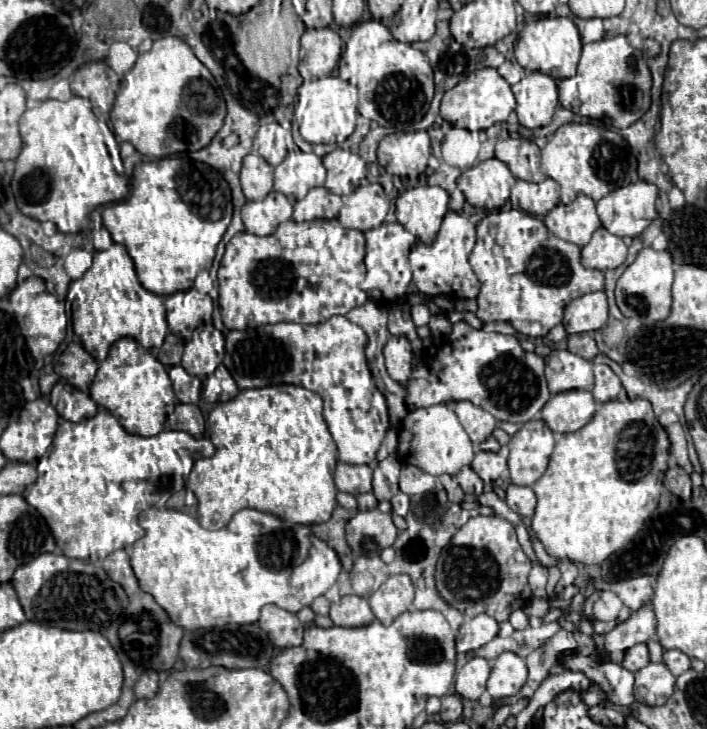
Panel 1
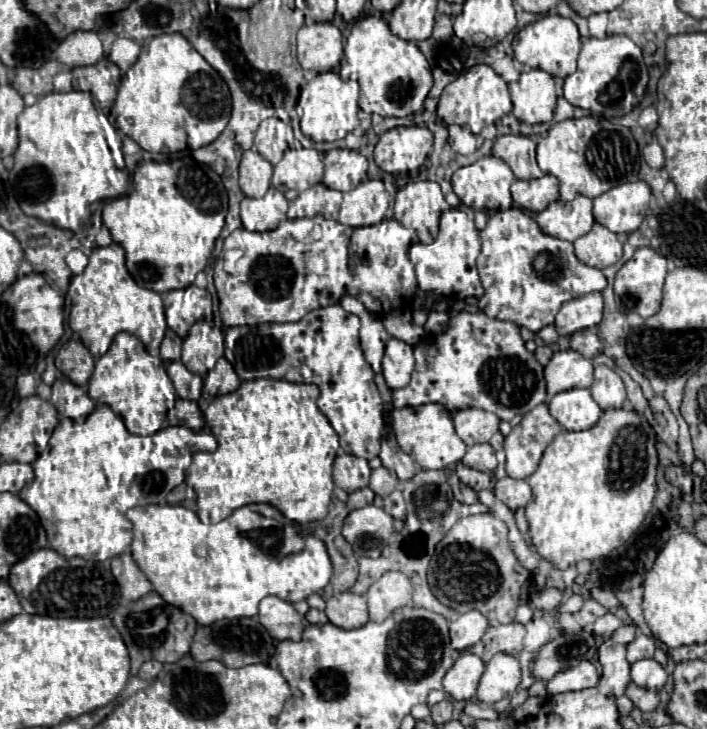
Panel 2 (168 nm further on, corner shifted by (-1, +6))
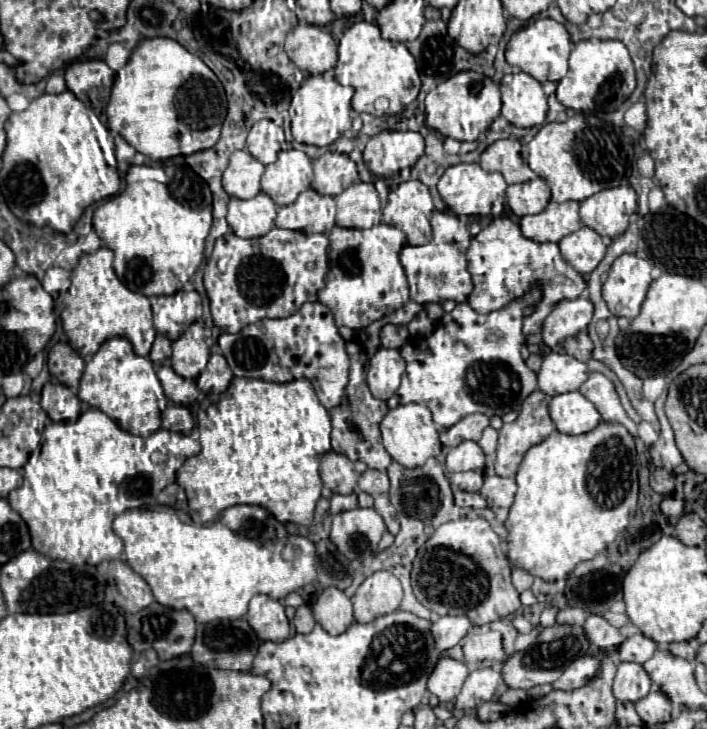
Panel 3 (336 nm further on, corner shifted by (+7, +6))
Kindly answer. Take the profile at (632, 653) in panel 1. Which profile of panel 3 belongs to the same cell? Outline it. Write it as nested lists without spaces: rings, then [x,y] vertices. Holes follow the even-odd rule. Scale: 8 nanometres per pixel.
[[[634,634],[632,638],[626,638],[620,646],[618,646],[618,656],[622,662],[638,662],[644,664],[648,658],[652,658],[652,654],[656,652],[656,642],[652,642],[650,638],[642,636],[642,634]]]

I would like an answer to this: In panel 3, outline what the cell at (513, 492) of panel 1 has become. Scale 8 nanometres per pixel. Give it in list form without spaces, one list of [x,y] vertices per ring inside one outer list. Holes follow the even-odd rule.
[[[492,476],[484,478],[484,486],[480,490],[482,498],[488,502],[488,506],[512,506],[516,496],[516,480],[514,478],[502,478]]]

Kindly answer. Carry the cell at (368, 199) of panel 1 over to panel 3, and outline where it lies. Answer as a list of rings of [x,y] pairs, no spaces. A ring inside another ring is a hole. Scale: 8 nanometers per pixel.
[[[356,182],[336,196],[336,226],[372,228],[380,222],[380,198],[374,184]]]

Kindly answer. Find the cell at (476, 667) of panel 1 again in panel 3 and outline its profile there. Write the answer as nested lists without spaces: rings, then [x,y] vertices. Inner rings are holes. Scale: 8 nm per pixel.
[[[440,658],[434,672],[430,674],[430,680],[428,680],[428,690],[442,702],[442,704],[448,704],[452,702],[462,686],[464,686],[464,680],[468,678],[468,668],[462,660],[454,660],[454,658]]]

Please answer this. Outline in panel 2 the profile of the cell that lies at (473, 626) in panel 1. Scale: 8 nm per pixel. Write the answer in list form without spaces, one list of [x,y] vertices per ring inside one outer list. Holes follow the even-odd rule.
[[[470,610],[466,614],[456,616],[450,622],[450,642],[452,642],[452,648],[462,652],[462,650],[474,646],[484,636],[486,628],[488,628],[488,620],[478,610]]]

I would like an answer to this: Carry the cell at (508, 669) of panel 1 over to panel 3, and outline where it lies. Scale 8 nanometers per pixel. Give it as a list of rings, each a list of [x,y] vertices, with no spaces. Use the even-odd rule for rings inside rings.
[[[480,668],[480,670],[470,672],[470,676],[464,682],[462,692],[456,696],[454,708],[474,710],[478,704],[492,700],[500,682],[502,682],[502,674],[496,668]]]

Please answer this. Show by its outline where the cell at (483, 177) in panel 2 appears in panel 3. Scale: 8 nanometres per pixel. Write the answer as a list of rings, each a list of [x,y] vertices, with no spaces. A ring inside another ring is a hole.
[[[480,164],[450,166],[438,182],[438,192],[440,192],[442,200],[458,216],[462,216],[462,214],[464,216],[500,216],[504,210],[506,188],[508,188],[508,184],[500,172],[486,172],[480,168]]]

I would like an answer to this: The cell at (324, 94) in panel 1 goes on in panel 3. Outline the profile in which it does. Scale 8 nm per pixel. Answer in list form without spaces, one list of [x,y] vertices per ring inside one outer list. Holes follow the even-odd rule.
[[[330,74],[308,76],[302,82],[302,86],[298,88],[298,92],[292,100],[292,106],[290,106],[294,140],[302,142],[302,144],[330,146],[336,138],[340,138],[346,130],[352,128],[352,116],[350,116],[352,94],[354,94],[354,90],[350,86],[338,84]]]

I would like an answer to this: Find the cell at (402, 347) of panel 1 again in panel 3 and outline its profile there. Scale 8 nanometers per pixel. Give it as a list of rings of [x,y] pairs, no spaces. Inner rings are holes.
[[[378,348],[368,370],[368,388],[372,390],[372,396],[388,400],[400,386],[404,366],[406,362],[398,350]]]

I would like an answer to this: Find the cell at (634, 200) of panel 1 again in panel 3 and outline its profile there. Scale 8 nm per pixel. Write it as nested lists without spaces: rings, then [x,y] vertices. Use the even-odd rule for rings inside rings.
[[[616,186],[580,202],[580,220],[600,236],[614,238],[626,232],[636,208],[636,190],[632,186]]]

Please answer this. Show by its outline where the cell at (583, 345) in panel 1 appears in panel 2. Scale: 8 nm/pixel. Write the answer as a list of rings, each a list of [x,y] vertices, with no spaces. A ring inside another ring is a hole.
[[[580,330],[570,336],[570,348],[584,354],[584,358],[594,358],[602,352],[602,342],[594,330]]]

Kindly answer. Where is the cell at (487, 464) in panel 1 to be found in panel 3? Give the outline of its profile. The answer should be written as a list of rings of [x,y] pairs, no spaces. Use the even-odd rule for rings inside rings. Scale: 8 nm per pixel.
[[[462,442],[446,454],[446,468],[450,472],[484,470],[484,452],[476,442]]]

